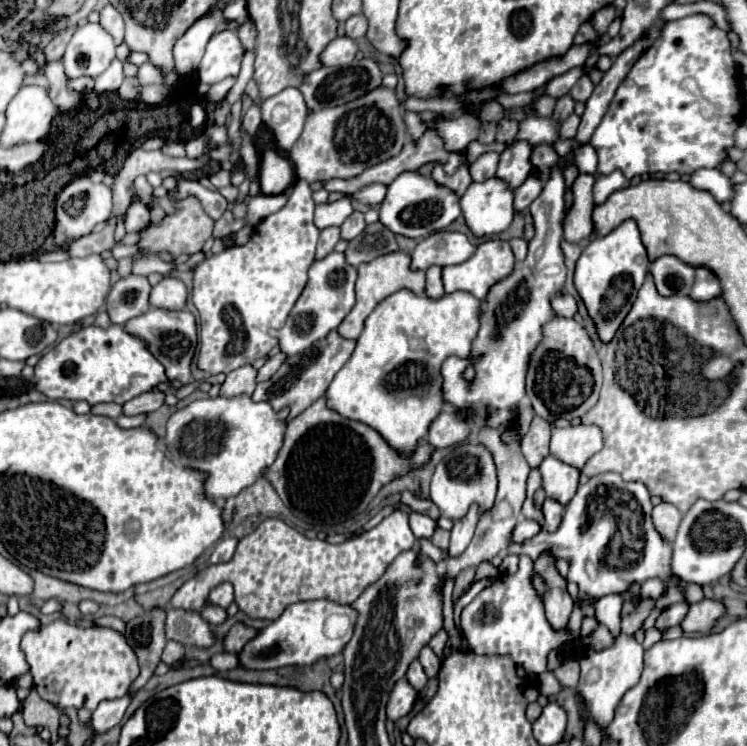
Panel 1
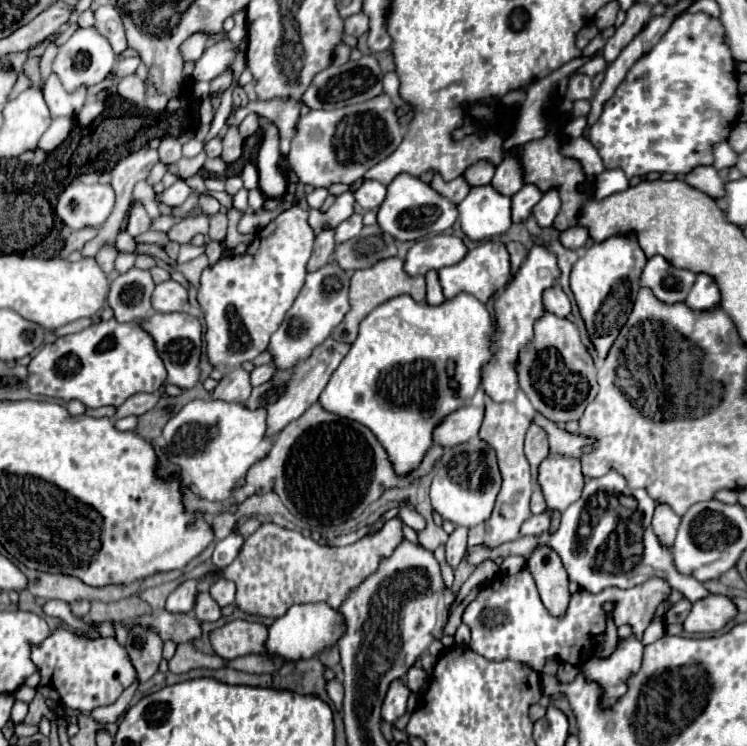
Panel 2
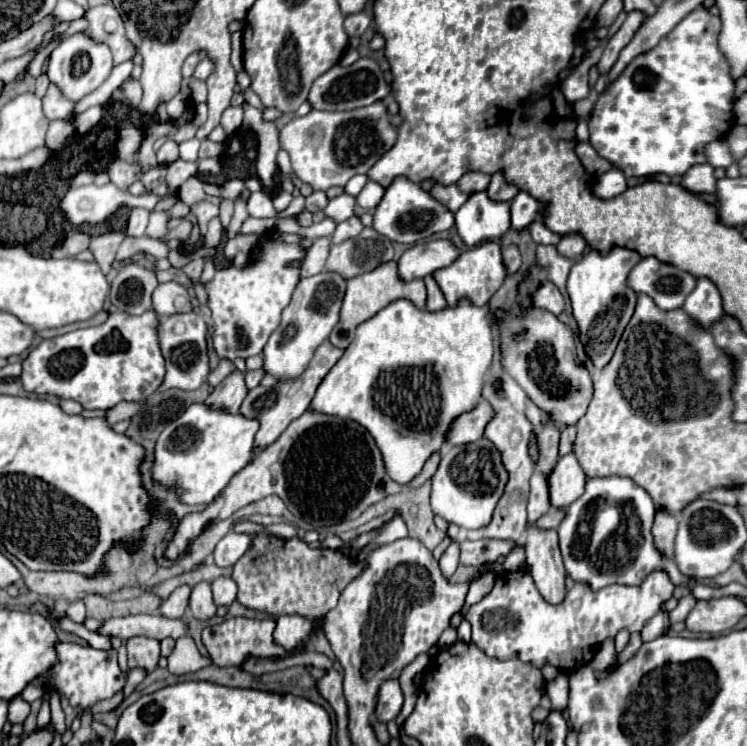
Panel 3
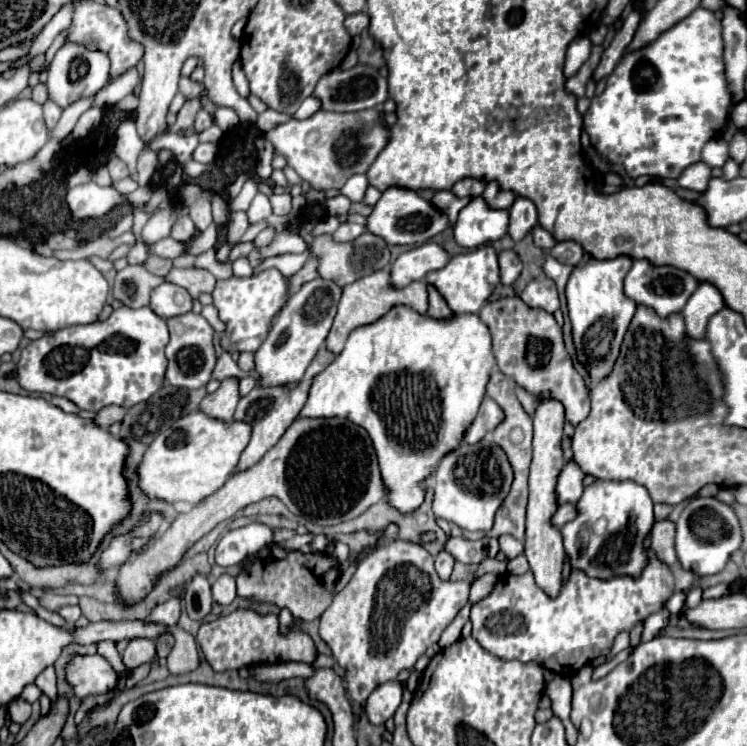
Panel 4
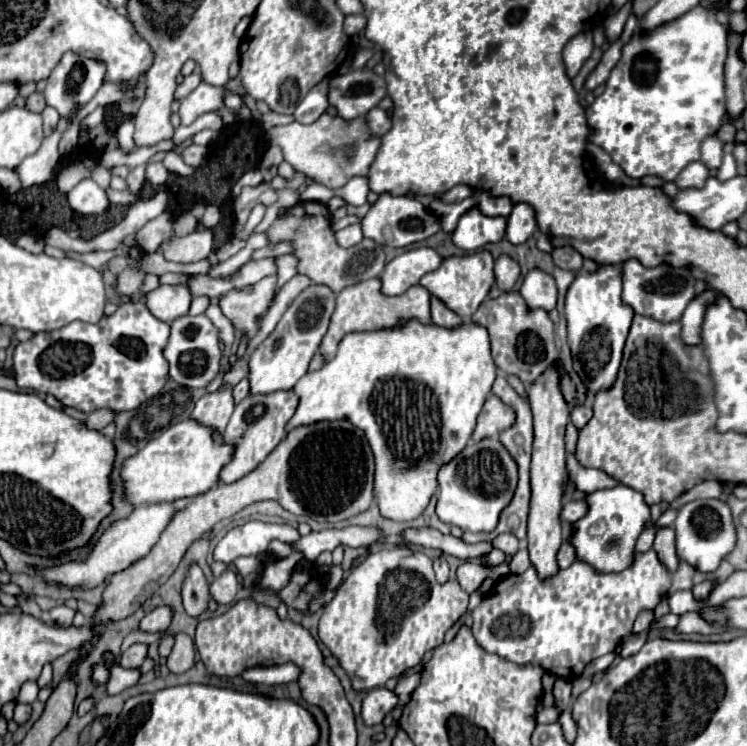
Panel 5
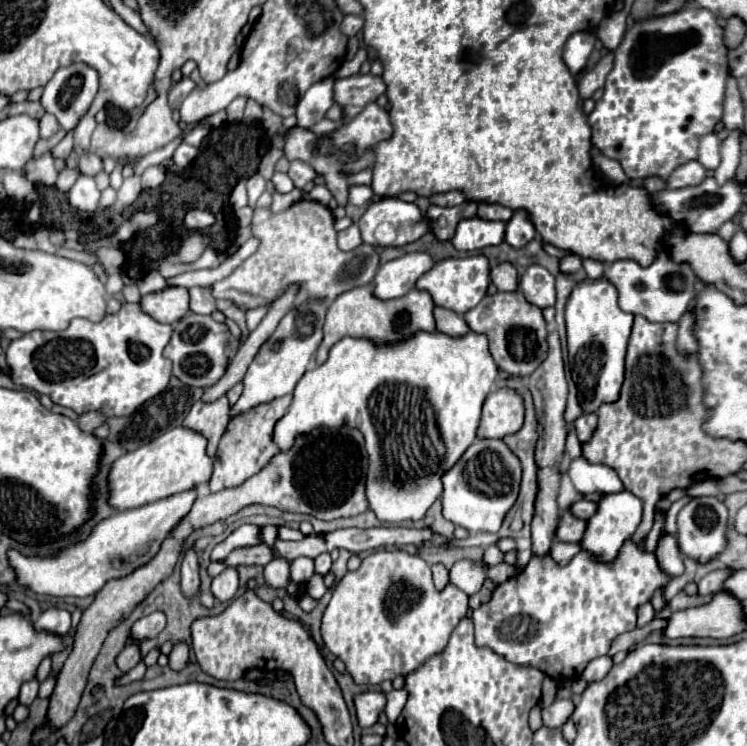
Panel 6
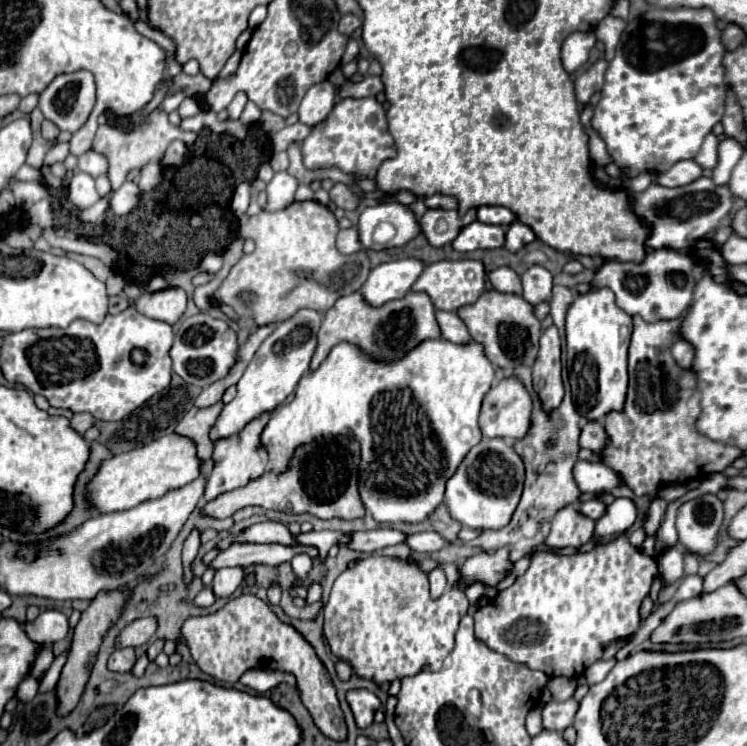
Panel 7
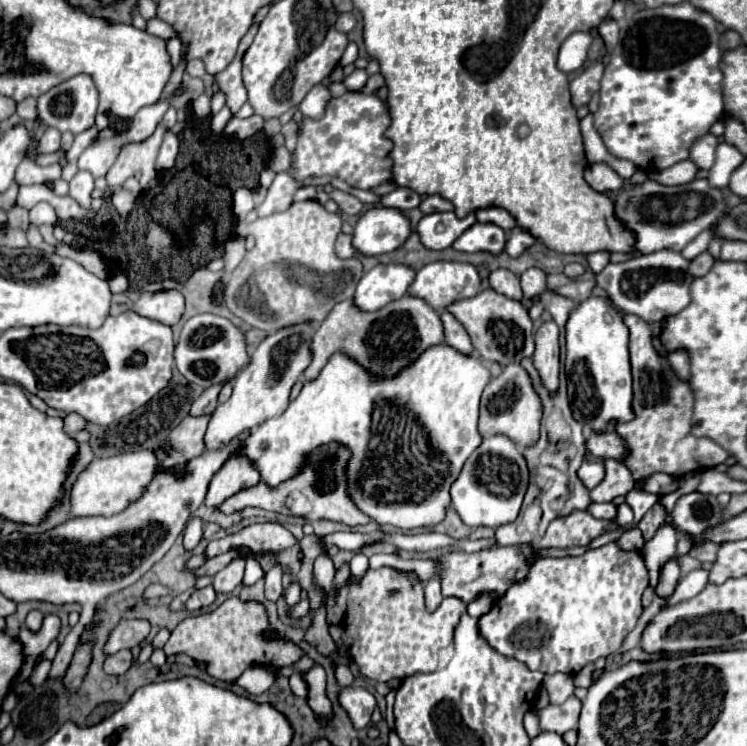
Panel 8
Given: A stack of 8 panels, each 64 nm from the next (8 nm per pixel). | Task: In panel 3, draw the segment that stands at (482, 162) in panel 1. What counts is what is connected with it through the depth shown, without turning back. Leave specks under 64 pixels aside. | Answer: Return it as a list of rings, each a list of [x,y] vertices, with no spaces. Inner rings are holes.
[[[466,172],[466,174],[458,180],[458,186],[460,186],[462,192],[472,194],[472,192],[478,192],[478,190],[486,190],[490,178],[492,178],[492,176],[486,174],[486,172]]]

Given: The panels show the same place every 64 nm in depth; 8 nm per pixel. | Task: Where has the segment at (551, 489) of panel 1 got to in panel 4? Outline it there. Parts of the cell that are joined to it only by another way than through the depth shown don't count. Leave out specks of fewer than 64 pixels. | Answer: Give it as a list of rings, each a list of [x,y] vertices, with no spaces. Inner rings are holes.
[[[566,460],[556,484],[556,498],[558,504],[576,504],[580,500],[584,490],[584,472],[580,472],[580,466],[574,460]]]

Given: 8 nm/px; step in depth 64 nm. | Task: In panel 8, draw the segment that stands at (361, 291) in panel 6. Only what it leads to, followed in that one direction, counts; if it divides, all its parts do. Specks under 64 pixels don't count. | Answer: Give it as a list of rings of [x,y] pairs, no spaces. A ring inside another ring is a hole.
[[[406,294],[400,300],[394,300],[376,312],[360,312],[360,308],[356,308],[356,304],[352,304],[350,298],[336,304],[332,312],[324,318],[324,322],[318,326],[312,338],[312,364],[306,368],[304,376],[306,380],[316,378],[318,372],[324,368],[326,360],[336,350],[344,350],[372,374],[394,376],[400,368],[416,360],[426,348],[442,342],[444,328],[440,316],[426,300]]]

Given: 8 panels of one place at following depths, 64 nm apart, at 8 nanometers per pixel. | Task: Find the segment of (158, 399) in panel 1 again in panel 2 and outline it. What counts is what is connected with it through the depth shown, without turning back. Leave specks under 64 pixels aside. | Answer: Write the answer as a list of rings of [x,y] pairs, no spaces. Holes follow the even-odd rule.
[[[136,394],[132,398],[128,398],[122,406],[118,406],[118,412],[116,412],[116,418],[124,418],[124,416],[142,416],[144,412],[152,410],[156,406],[156,400],[160,396],[158,394]]]

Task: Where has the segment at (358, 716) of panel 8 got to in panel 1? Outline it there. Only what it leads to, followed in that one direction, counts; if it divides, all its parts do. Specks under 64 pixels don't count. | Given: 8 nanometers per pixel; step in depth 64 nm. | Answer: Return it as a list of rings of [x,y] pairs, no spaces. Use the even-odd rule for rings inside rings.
[[[406,678],[398,680],[390,694],[390,700],[388,700],[388,708],[386,708],[388,718],[396,722],[398,718],[410,714],[416,698],[418,698],[418,690]]]

